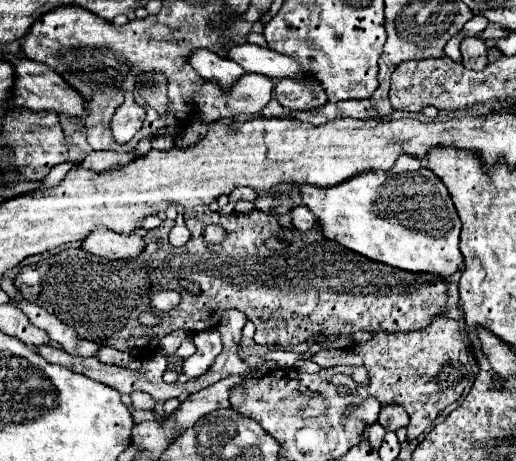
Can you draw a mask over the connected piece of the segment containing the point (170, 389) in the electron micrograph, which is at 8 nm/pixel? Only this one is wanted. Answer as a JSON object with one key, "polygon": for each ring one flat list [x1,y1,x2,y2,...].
{"polygon":[[43,344,43,346,37,346,35,350,37,350,47,362,61,364,61,366,73,370,73,372,79,372,79,374,83,374,83,376,87,376,87,378,93,378,93,380,97,380,97,382,103,382,103,384,119,390,121,394,123,394,123,392,125,392,125,394,131,394,133,390,143,390,143,392,149,392,157,402,165,402,165,400,169,400,169,398,177,398,179,394,183,394,183,384,179,384,179,382,177,382,177,384,165,384,165,382,161,380,165,368,167,368,167,364,169,364,169,362,167,362,167,356,163,356,163,354,157,354,157,360,153,360,153,358,143,360,141,370,129,370,129,368,119,368,119,366,101,364,97,358,71,356,69,352,63,352,63,348,57,348,57,346,53,346,53,344]]}

